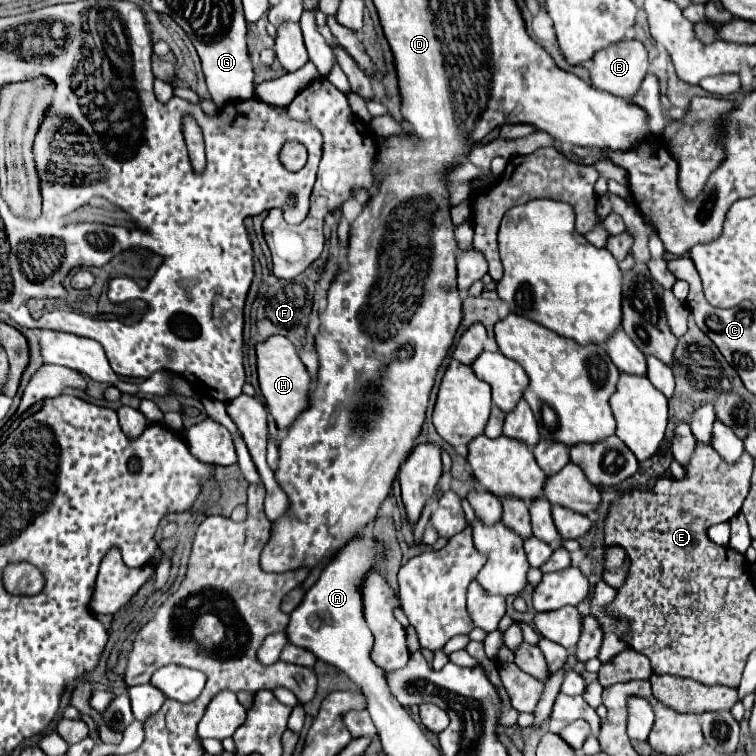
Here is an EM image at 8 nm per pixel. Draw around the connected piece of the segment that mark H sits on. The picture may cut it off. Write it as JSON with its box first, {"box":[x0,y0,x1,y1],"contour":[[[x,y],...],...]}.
{"box":[256,334,312,430],"contour":[[[280,334],[268,338],[266,342],[256,344],[256,356],[258,356],[258,380],[260,380],[260,390],[266,400],[266,406],[270,408],[276,426],[280,430],[286,430],[292,424],[292,420],[296,420],[296,416],[308,408],[312,378],[306,366],[302,364],[294,344]]]}

